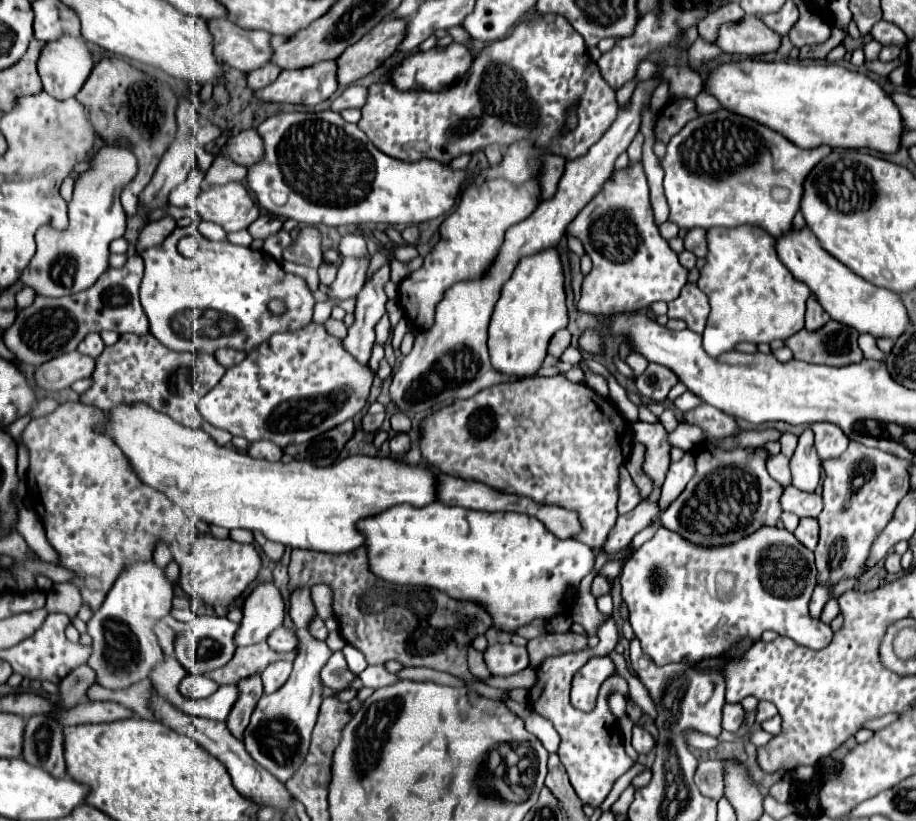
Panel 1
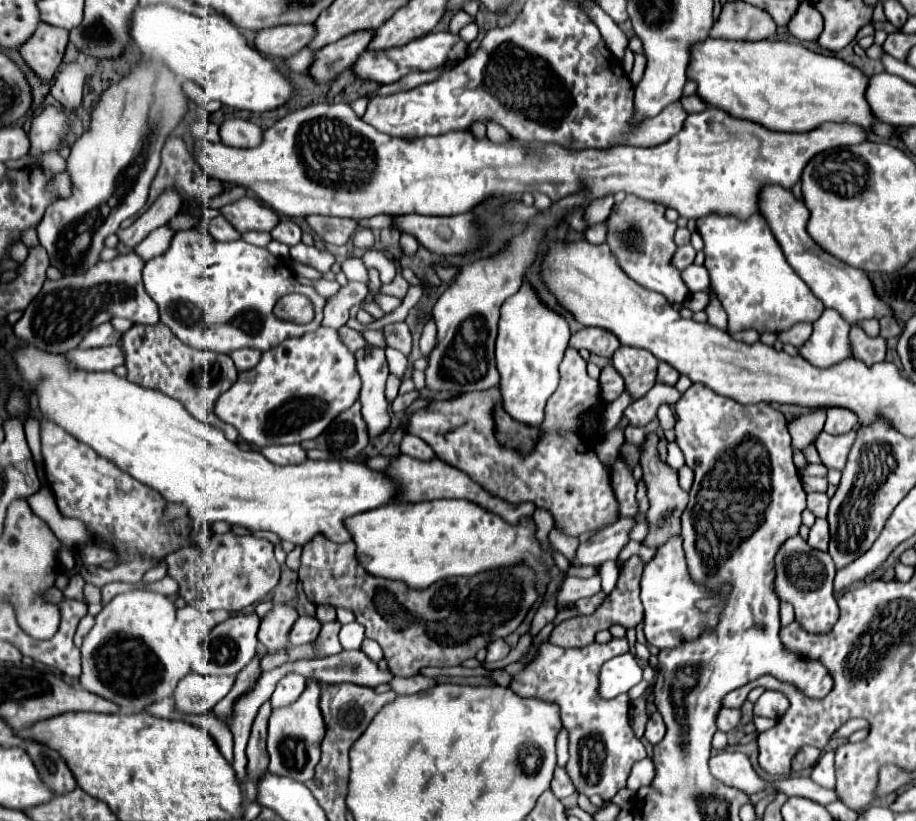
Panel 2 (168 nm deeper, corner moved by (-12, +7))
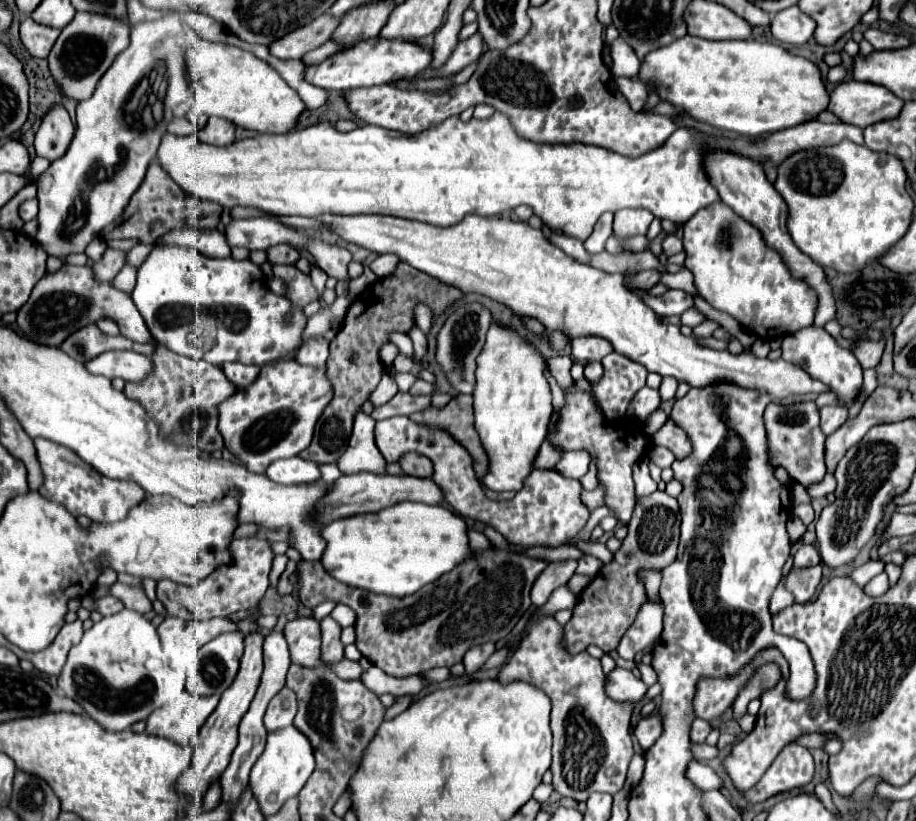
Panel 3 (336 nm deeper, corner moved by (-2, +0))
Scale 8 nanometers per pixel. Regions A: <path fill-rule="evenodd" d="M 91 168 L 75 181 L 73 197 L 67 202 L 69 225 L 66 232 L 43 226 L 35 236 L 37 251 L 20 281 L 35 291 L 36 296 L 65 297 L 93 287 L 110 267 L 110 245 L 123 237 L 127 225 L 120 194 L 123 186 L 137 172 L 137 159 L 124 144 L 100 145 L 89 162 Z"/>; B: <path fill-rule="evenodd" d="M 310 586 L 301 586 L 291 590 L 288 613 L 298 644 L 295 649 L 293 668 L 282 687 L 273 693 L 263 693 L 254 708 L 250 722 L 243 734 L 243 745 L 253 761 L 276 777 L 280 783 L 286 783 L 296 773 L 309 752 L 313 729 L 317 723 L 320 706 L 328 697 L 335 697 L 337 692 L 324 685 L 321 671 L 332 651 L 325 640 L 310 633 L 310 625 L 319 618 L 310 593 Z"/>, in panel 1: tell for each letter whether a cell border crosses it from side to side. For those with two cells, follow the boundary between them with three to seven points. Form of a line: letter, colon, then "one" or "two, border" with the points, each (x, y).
A: one
B: one

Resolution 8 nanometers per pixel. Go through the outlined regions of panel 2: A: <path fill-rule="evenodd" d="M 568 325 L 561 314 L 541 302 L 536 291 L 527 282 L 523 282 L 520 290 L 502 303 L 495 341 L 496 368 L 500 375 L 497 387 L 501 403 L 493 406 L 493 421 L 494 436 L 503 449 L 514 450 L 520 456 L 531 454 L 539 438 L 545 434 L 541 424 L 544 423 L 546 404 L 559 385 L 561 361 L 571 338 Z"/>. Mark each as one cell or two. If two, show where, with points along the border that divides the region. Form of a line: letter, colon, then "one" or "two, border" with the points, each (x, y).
A: two, border (501, 403), (501, 407), (516, 421), (525, 425), (540, 427)

